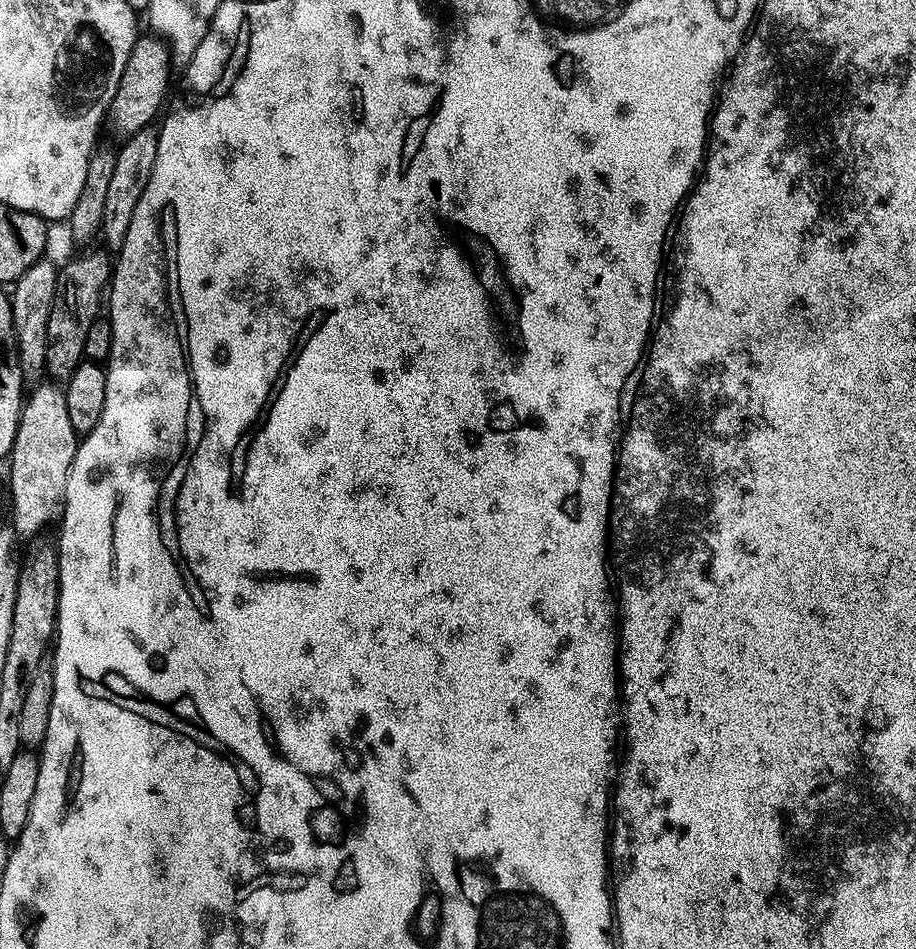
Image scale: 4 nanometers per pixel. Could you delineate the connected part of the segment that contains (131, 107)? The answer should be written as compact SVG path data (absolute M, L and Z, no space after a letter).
M150 34L137 37L135 46L131 48L130 58L127 59L126 66L123 67L122 77L119 78L118 86L115 88L114 98L106 113L109 126L111 124L120 138L133 136L138 130L155 121L154 116L159 115L166 92L170 63L171 56L169 56L168 47L163 40Z

